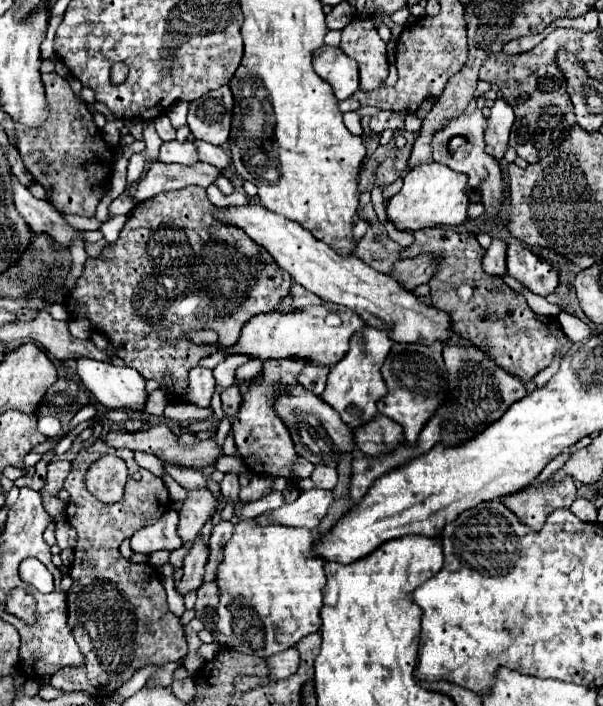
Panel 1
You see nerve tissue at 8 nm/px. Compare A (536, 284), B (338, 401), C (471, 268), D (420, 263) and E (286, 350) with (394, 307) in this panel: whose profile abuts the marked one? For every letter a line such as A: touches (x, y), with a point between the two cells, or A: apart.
A: apart
B: touches (381, 328)
C: touches (442, 311)
D: touches (399, 283)
E: touches (346, 307)

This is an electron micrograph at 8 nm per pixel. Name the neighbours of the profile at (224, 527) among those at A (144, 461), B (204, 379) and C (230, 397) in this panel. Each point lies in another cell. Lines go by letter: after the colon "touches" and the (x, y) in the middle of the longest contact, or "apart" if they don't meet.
A: apart
B: apart
C: apart

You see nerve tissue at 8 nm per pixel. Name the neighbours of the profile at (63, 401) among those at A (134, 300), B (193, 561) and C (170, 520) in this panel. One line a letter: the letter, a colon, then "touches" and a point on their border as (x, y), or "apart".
A: apart
B: apart
C: apart

